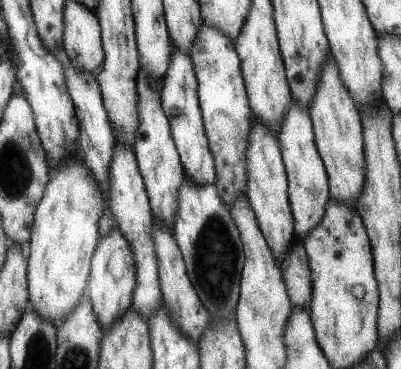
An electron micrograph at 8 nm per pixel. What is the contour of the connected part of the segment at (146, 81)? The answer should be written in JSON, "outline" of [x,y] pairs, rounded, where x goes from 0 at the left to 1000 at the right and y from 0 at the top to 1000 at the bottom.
{"outline":[[[349,171],[342,192],[334,214],[342,344],[332,363],[329,401],[369,534],[374,575],[384,596],[424,610],[441,556],[439,518],[461,463],[426,377],[421,331],[401,295],[401,236],[392,209],[364,195],[364,184],[349,184]]]}

